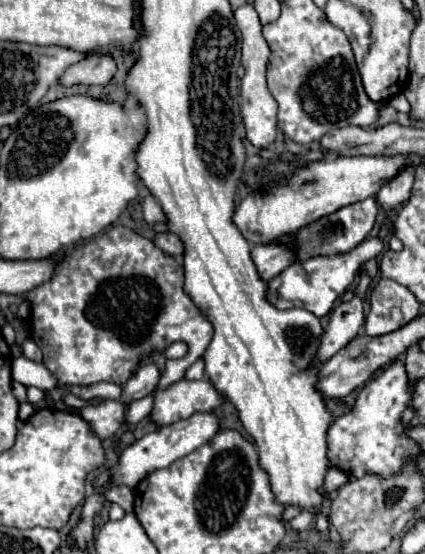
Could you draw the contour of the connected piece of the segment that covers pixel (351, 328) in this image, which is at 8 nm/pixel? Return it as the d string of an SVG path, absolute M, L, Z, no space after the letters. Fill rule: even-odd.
M357 296L349 302L339 302L331 312L329 326L323 334L323 342L321 342L317 360L327 362L341 348L345 348L357 336L363 322L365 322L363 302Z

